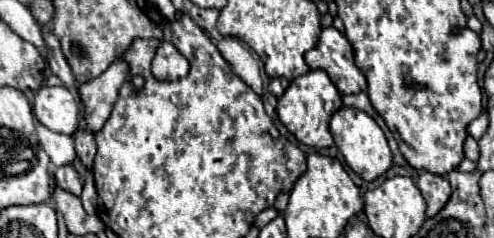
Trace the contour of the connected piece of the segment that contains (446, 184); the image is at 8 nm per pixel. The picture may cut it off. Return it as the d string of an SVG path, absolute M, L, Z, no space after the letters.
M424 171L418 177L416 185L418 185L418 189L422 189L422 197L428 203L428 209L426 209L428 217L434 217L446 205L446 201L450 199L450 193L452 193L448 175L436 175L436 173Z

